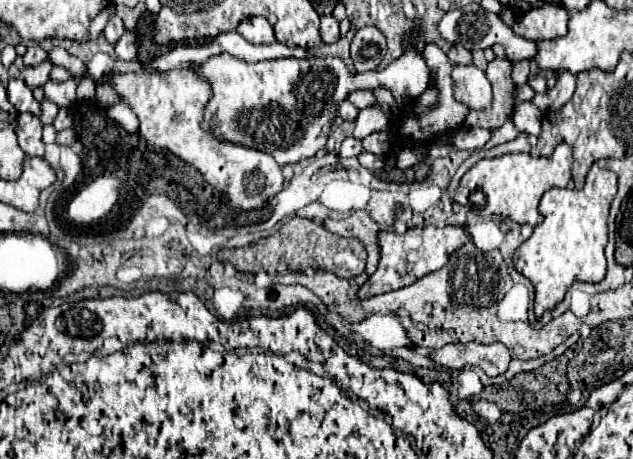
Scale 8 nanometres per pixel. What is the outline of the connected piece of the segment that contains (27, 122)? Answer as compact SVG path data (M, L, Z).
M21 113L17 119L17 137L19 137L19 147L29 155L29 157L43 157L45 155L45 143L41 139L41 121L33 113Z

